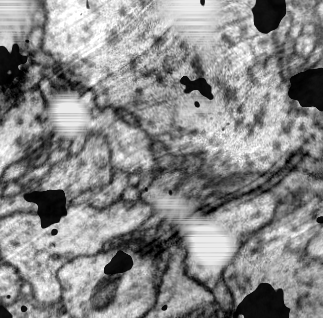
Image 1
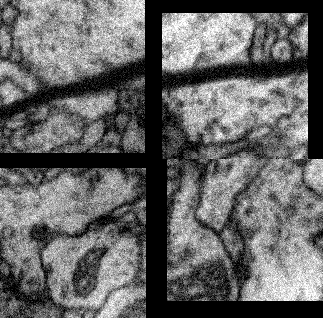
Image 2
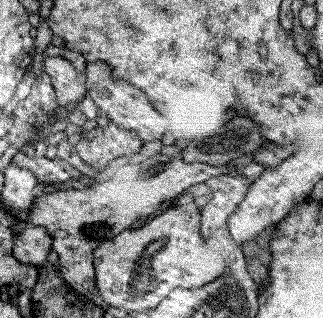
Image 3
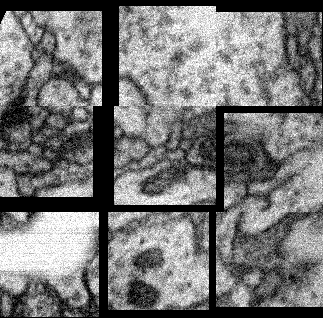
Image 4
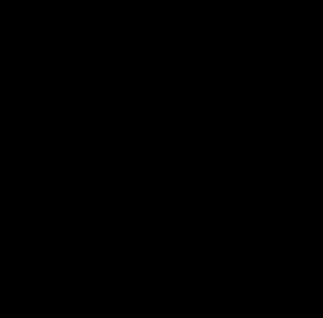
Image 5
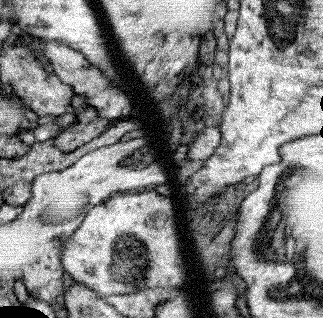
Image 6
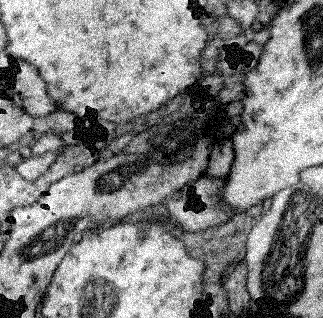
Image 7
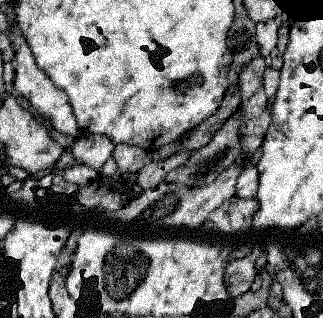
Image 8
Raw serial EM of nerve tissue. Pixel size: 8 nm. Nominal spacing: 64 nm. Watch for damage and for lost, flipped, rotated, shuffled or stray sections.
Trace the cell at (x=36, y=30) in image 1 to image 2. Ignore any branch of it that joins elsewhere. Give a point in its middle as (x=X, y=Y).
(x=4, y=32)

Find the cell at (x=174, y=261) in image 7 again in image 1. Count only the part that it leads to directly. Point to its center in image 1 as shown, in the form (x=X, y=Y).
(x=112, y=287)

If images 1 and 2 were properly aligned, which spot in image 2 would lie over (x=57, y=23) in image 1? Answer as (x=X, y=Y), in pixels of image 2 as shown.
(x=28, y=15)

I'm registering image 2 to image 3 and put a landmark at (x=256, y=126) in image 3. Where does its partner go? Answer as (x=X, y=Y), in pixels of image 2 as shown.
(x=184, y=122)

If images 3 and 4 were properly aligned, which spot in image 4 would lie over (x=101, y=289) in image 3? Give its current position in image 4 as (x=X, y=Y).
(x=94, y=300)

